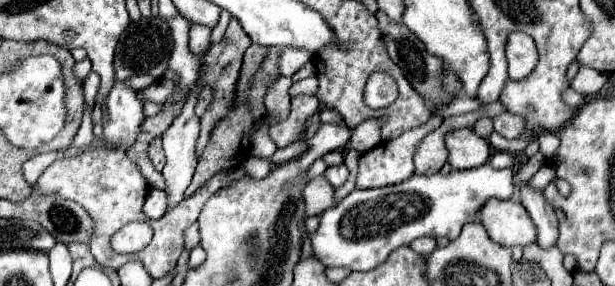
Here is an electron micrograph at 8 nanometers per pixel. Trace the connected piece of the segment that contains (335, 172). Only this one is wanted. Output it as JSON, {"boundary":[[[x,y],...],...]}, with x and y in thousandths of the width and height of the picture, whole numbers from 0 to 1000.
{"boundary":[[[561,573],[558,580],[535,580],[532,601],[528,601],[528,622],[532,622],[532,636],[538,636],[541,657],[558,650],[564,615],[567,615],[567,594],[561,587]]]}

